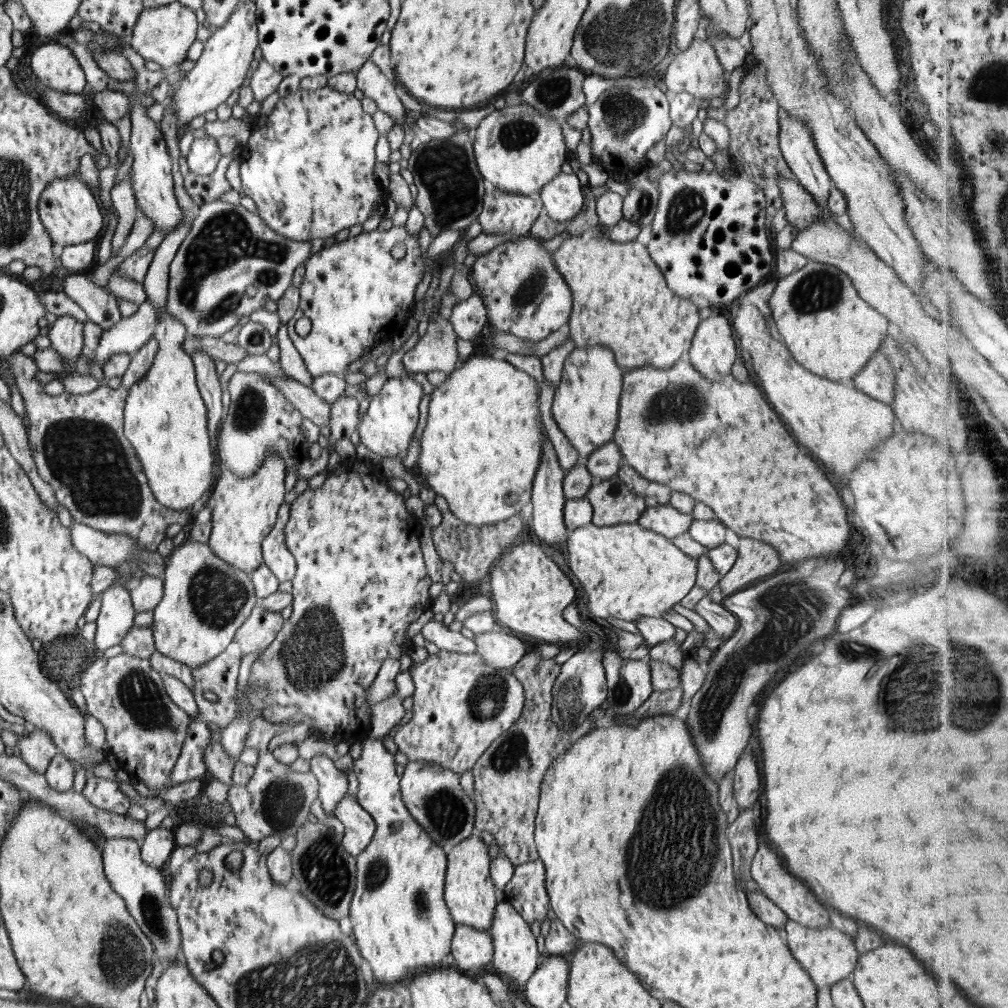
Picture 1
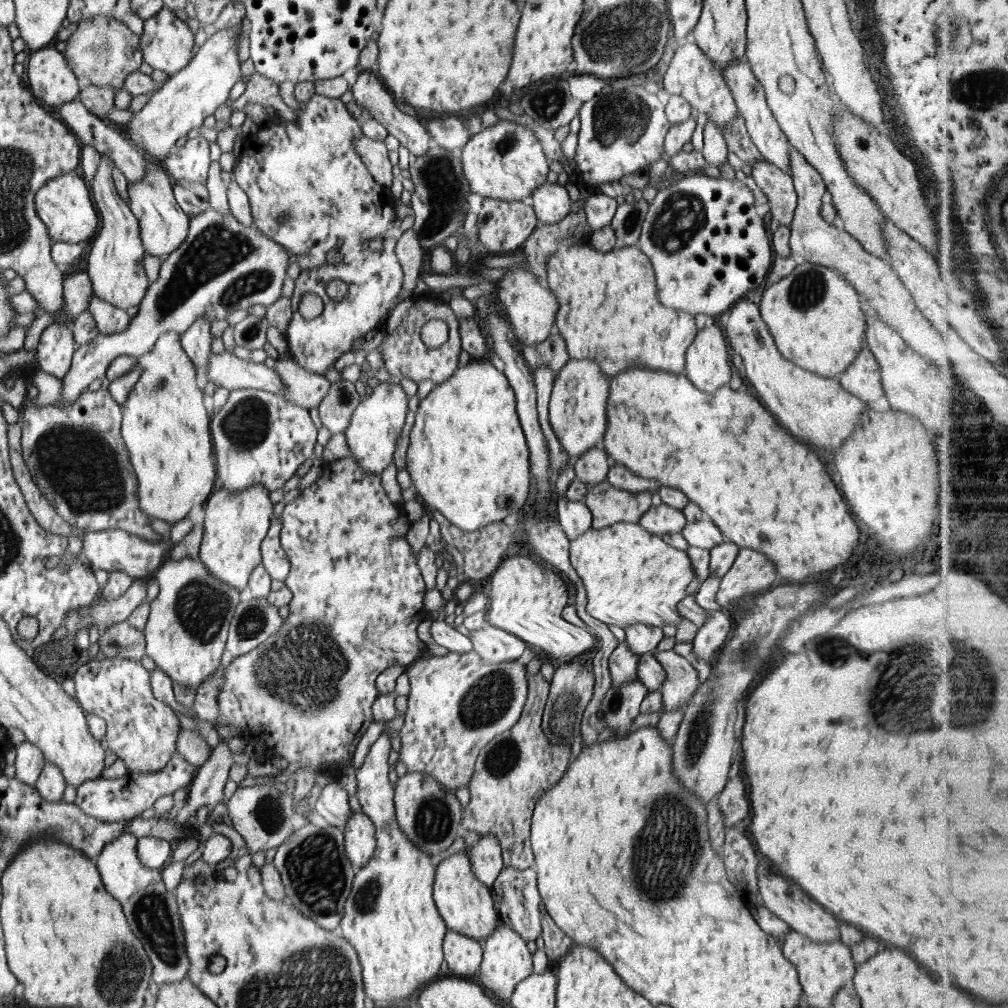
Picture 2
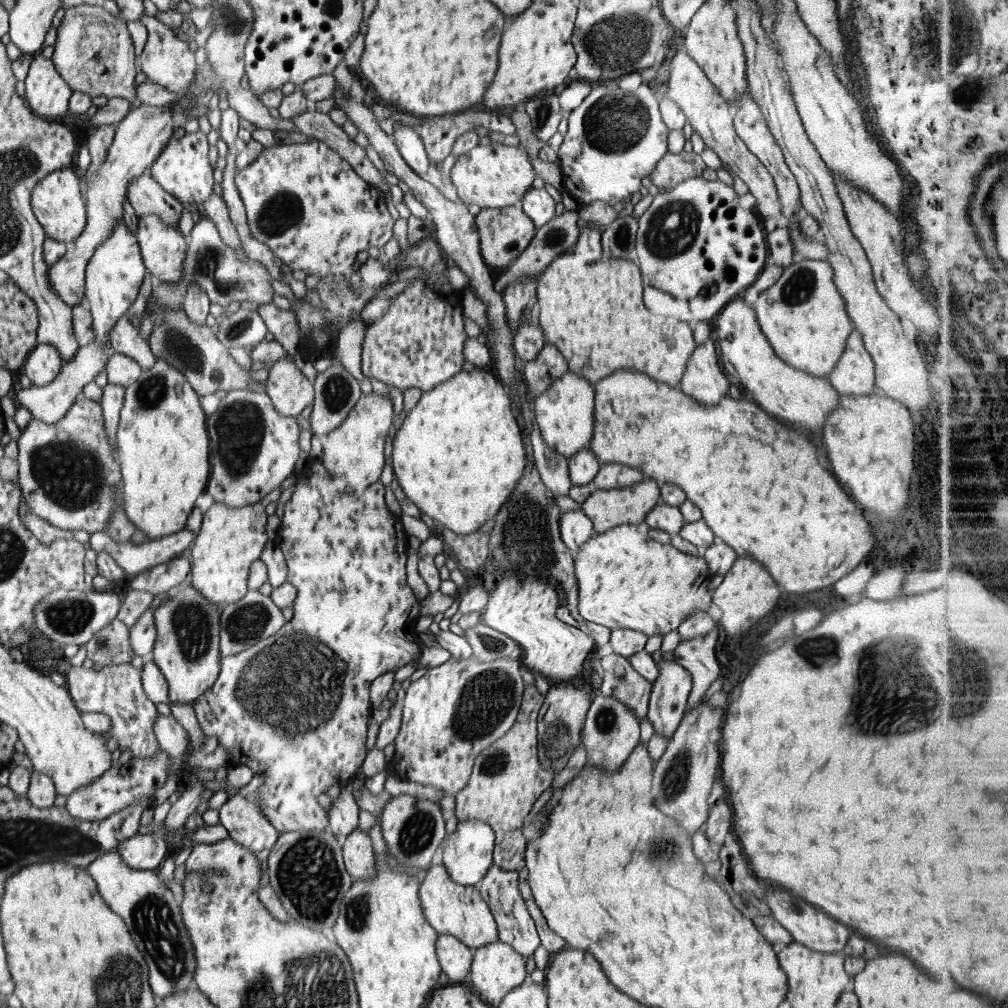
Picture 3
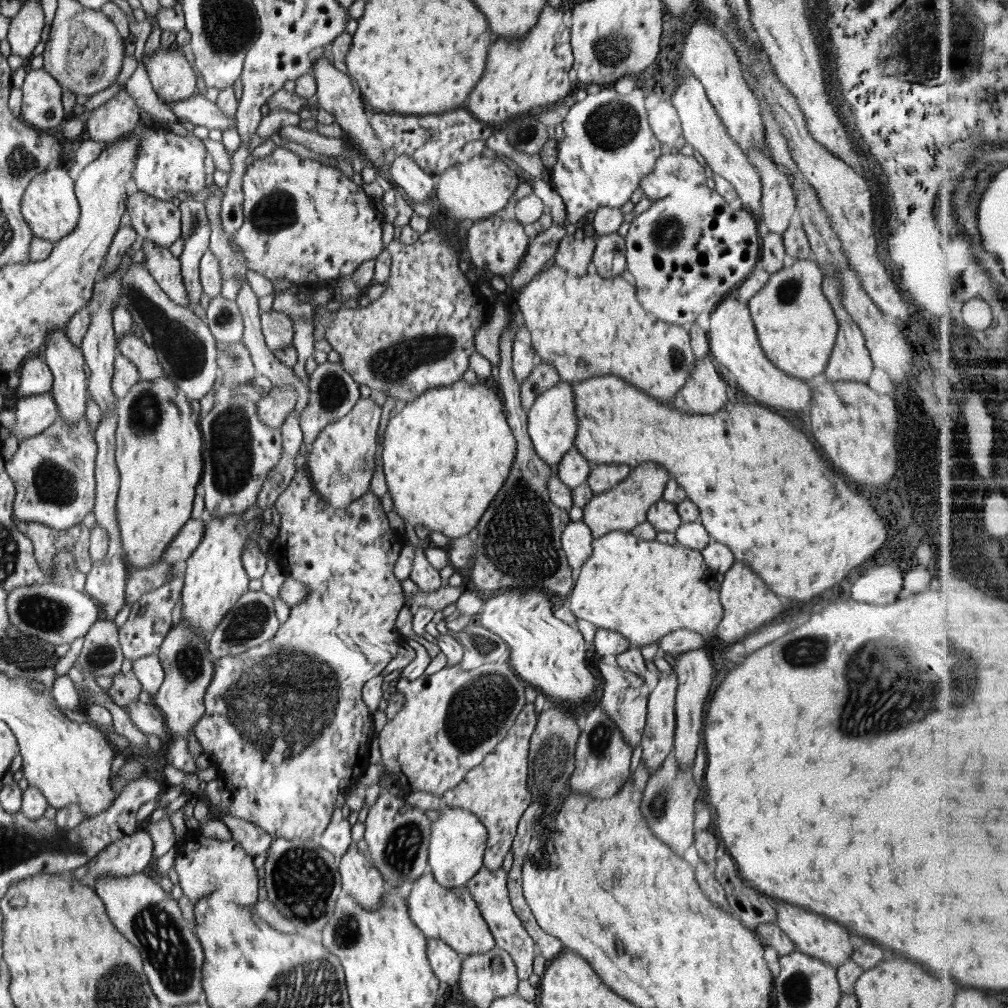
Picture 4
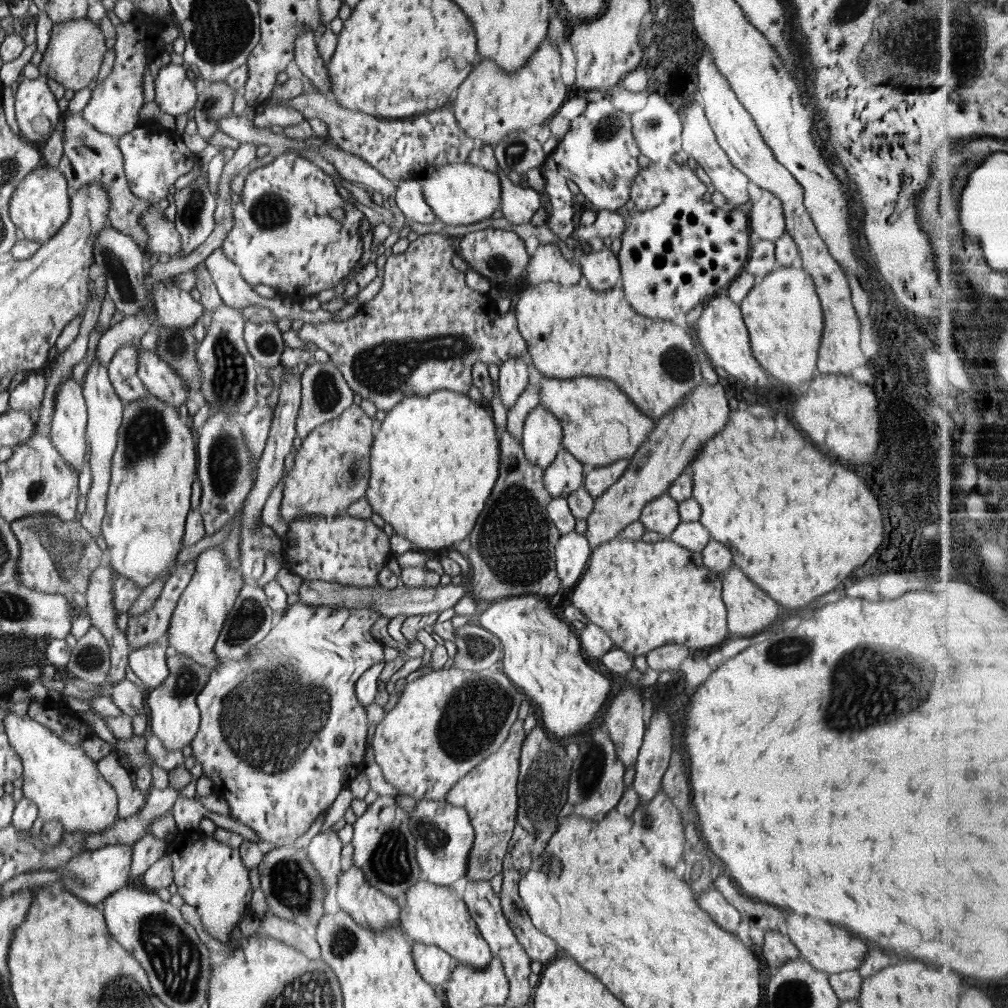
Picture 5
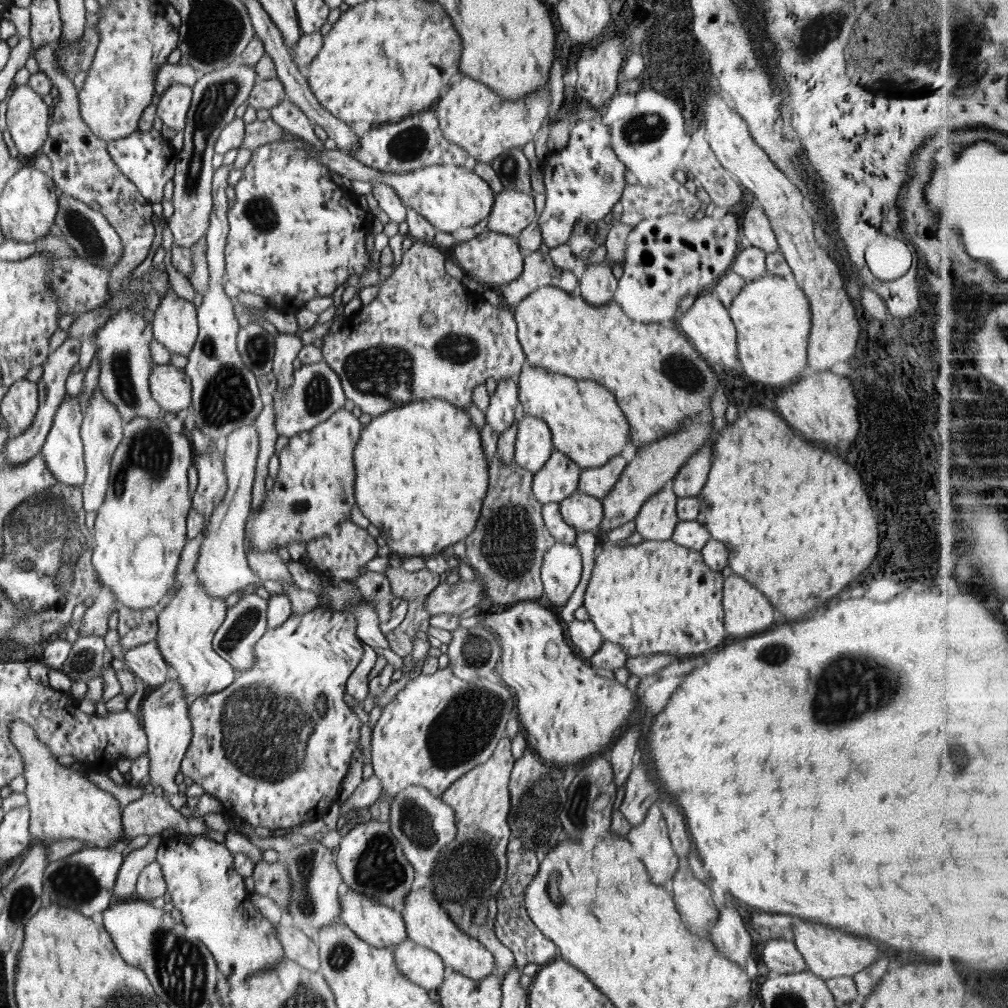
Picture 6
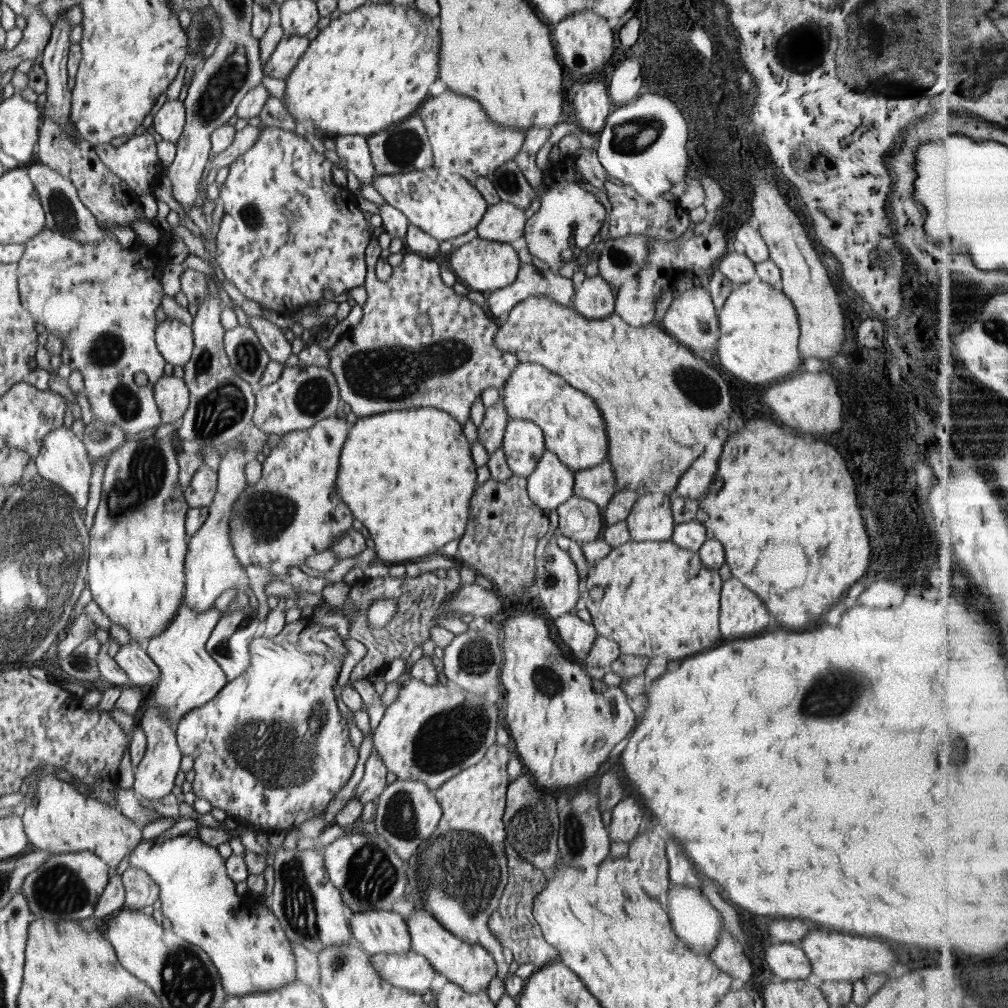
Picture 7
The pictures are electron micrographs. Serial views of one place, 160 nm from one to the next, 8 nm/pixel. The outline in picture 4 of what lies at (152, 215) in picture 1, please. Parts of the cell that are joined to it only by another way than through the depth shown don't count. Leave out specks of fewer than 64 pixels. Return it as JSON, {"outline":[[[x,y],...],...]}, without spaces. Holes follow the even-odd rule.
{"outline":[[[141,241],[139,255],[162,292],[176,304],[189,308],[189,296],[184,287],[180,259],[173,256],[169,248],[150,241]]]}

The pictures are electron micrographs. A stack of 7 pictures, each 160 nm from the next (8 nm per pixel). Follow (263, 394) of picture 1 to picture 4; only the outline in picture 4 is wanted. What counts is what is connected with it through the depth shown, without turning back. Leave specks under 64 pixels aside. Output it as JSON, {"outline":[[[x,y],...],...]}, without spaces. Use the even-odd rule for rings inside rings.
{"outline":[[[232,395],[231,398],[220,400],[216,406],[198,421],[203,445],[203,475],[200,480],[205,490],[205,512],[207,517],[228,518],[244,513],[256,503],[260,488],[268,473],[274,469],[282,458],[283,444],[281,428],[270,428],[259,417],[257,403],[244,395]]]}

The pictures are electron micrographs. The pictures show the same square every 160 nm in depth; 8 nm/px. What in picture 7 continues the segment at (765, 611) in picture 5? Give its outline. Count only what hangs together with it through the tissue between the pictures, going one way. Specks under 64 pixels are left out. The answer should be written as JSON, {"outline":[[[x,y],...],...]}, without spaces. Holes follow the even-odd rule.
{"outline":[[[731,577],[723,582],[720,599],[719,630],[722,636],[748,638],[762,632],[772,622],[762,600]]]}

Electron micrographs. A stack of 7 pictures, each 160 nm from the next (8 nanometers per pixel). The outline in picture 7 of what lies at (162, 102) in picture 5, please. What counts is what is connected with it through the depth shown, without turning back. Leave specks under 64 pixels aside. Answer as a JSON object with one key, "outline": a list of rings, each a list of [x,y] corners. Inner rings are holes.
{"outline":[[[179,99],[167,100],[153,118],[153,126],[162,140],[177,144],[185,125],[184,103]]]}

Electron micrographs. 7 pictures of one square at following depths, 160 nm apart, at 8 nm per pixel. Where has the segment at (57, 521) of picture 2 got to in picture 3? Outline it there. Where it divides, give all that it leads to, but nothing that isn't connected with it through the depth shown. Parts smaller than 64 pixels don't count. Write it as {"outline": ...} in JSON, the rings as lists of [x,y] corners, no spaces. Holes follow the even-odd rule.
{"outline":[[[24,497],[21,500],[20,506],[21,522],[33,532],[34,535],[46,546],[54,545],[54,542],[59,542],[59,538],[85,540],[88,547],[87,536],[83,532],[75,532],[74,530],[62,530],[60,528],[50,526],[44,518],[40,518],[28,508],[28,504],[24,502]]]}

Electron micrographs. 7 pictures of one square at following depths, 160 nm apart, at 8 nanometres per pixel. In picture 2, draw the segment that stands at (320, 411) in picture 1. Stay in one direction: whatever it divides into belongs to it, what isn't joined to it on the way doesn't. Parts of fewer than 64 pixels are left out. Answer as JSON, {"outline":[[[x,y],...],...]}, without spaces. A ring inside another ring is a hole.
{"outline":[[[226,350],[220,355],[215,353],[209,354],[208,363],[208,380],[214,382],[217,386],[223,386],[229,391],[238,389],[256,389],[265,390],[266,392],[277,394],[284,397],[287,391],[286,385],[282,382],[280,375],[274,367],[269,368],[264,363],[255,361],[239,360],[232,352]]]}

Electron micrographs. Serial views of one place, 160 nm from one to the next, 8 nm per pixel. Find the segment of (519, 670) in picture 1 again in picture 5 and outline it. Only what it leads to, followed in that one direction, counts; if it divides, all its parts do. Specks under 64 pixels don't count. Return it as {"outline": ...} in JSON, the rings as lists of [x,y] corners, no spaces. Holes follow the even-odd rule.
{"outline":[[[516,719],[511,726],[506,740],[498,747],[494,754],[490,754],[480,765],[475,766],[468,774],[465,774],[448,792],[444,800],[452,806],[459,806],[467,810],[470,822],[472,823],[475,839],[472,850],[469,854],[466,878],[490,881],[493,876],[503,872],[504,857],[507,853],[508,845],[513,835],[513,830],[517,827],[518,795],[517,784],[520,774],[518,764],[522,743],[525,741],[524,721]]]}

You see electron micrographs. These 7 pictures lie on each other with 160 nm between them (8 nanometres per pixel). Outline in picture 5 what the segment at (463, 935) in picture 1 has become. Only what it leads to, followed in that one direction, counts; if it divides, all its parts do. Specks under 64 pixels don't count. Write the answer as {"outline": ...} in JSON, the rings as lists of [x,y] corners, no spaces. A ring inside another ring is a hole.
{"outline":[[[412,942],[412,956],[418,974],[428,984],[434,986],[445,985],[450,979],[450,964],[452,957],[438,946]]]}

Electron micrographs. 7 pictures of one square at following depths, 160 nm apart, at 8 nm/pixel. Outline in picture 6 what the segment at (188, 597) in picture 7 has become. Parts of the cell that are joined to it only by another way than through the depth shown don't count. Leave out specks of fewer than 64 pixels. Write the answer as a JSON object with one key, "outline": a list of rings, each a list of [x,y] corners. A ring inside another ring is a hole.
{"outline":[[[254,423],[233,430],[226,438],[224,455],[228,491],[222,503],[216,506],[210,521],[206,524],[206,535],[200,545],[196,559],[195,575],[198,584],[205,588],[211,597],[225,598],[233,592],[242,592],[246,586],[263,586],[262,578],[249,568],[245,552],[244,528],[252,514],[252,486],[254,486],[260,439]]]}

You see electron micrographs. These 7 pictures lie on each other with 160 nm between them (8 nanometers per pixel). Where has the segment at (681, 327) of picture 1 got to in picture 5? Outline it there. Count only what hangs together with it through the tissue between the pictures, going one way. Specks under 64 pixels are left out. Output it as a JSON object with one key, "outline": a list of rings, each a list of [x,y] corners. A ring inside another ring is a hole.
{"outline":[[[583,275],[574,286],[552,281],[530,285],[516,302],[515,315],[519,331],[527,344],[527,352],[538,373],[554,379],[582,376],[610,379],[626,393],[639,411],[655,421],[677,407],[693,388],[705,382],[693,338],[671,321],[660,323],[636,313],[624,296],[622,280],[606,292],[596,292]]]}

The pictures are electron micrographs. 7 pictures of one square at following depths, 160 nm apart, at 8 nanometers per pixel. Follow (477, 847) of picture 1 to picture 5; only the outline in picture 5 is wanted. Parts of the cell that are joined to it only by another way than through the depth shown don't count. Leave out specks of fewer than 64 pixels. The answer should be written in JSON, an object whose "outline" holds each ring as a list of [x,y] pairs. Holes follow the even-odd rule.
{"outline":[[[420,879],[405,892],[404,899],[399,919],[406,936],[412,942],[438,946],[456,958],[458,963],[472,966],[474,970],[482,970],[490,964],[493,956],[491,948],[478,930],[476,921],[470,916],[464,899],[458,898],[454,889]]]}

